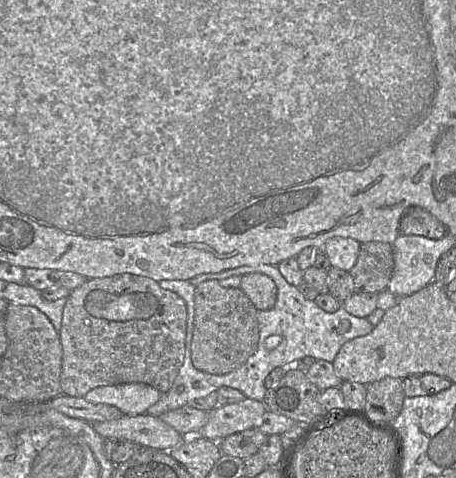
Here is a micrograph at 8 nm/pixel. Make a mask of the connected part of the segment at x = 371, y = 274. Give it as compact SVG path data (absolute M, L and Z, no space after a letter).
M361 243L355 265L349 271L354 293L380 293L387 289L394 270L393 245Z

